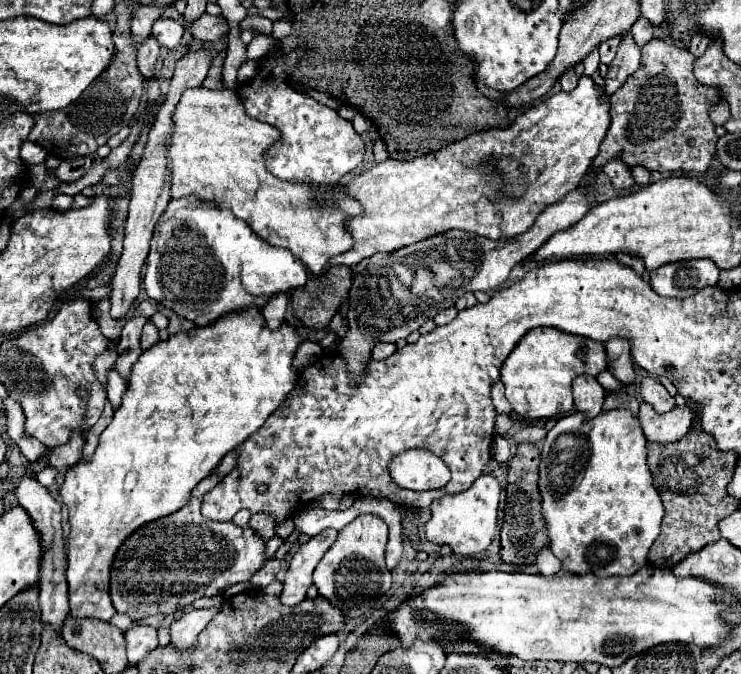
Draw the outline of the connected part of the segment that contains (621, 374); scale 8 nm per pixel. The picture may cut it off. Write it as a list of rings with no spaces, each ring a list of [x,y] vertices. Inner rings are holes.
[[[610,339],[606,345],[606,365],[608,371],[622,383],[634,383],[634,363],[630,357],[630,343],[626,339]]]

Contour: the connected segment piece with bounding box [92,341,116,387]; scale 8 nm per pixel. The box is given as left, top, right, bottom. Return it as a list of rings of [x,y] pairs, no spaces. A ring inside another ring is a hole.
[[[110,341],[108,349],[106,349],[102,355],[96,357],[94,367],[92,367],[96,379],[100,381],[102,387],[106,387],[106,381],[108,381],[106,375],[108,375],[108,371],[114,367],[114,363],[116,363],[116,341]]]

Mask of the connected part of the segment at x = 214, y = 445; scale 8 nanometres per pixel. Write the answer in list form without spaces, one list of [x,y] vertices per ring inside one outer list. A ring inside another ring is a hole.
[[[248,307],[220,317],[208,327],[172,335],[168,341],[160,341],[140,355],[132,367],[122,405],[102,431],[94,455],[72,465],[60,487],[62,503],[70,515],[66,577],[70,583],[72,617],[110,621],[116,613],[110,601],[110,571],[120,545],[134,529],[182,509],[192,489],[218,467],[220,459],[258,431],[268,415],[280,407],[296,385],[292,357],[300,341],[292,325],[284,323],[280,329],[270,331],[264,325],[262,313]]]

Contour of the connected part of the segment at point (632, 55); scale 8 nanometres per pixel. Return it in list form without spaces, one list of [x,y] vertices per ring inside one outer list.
[[[626,33],[622,37],[622,43],[618,47],[614,61],[608,65],[604,95],[610,97],[614,91],[618,91],[638,67],[640,67],[640,47],[634,43],[632,35]]]

